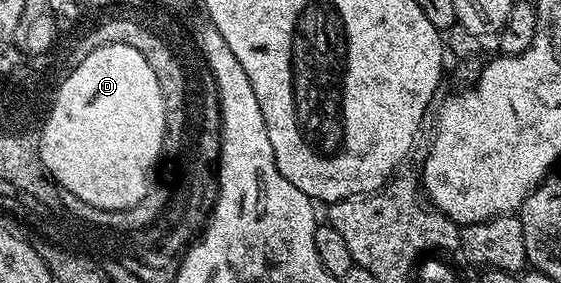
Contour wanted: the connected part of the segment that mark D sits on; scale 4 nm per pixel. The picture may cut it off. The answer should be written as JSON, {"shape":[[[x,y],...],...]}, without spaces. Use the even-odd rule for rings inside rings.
{"shape":[[[105,45],[97,47],[91,55],[87,55],[81,60],[79,66],[69,74],[59,89],[56,90],[54,101],[49,106],[42,123],[42,133],[40,135],[40,159],[46,166],[46,172],[53,175],[55,181],[61,183],[64,190],[71,190],[73,195],[80,197],[85,203],[88,201],[131,201],[131,193],[142,193],[145,191],[143,180],[147,176],[152,176],[153,166],[160,158],[160,134],[166,129],[165,103],[163,102],[157,78],[150,70],[149,63],[144,55],[133,47],[127,45]]]}

